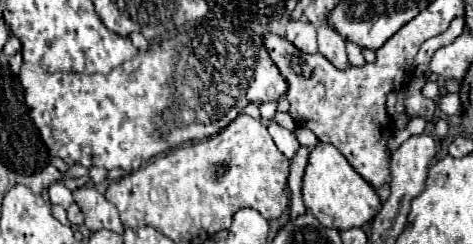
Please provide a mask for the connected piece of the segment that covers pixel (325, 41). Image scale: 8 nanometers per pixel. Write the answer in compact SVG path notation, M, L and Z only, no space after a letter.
M327 23L319 25L317 41L319 41L319 53L327 57L337 69L345 69L349 65L347 53L345 53L345 41L333 27L329 27Z

